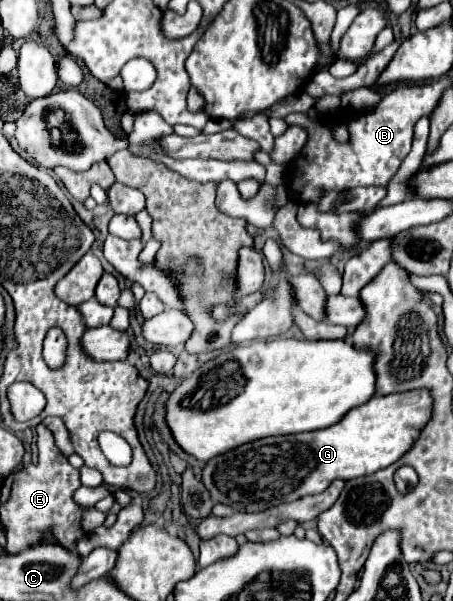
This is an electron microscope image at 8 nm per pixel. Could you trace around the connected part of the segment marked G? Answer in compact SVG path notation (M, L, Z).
M415 389L407 393L393 393L385 397L371 397L365 405L353 407L337 425L297 433L297 435L283 435L283 437L265 437L251 443L245 443L233 451L227 451L219 457L213 457L201 475L205 489L211 493L213 501L233 507L239 513L257 513L271 509L281 503L297 501L305 495L323 493L335 479L349 481L363 475L371 475L379 469L389 467L395 463L403 453L411 449L419 431L431 419L431 397L425 389Z

